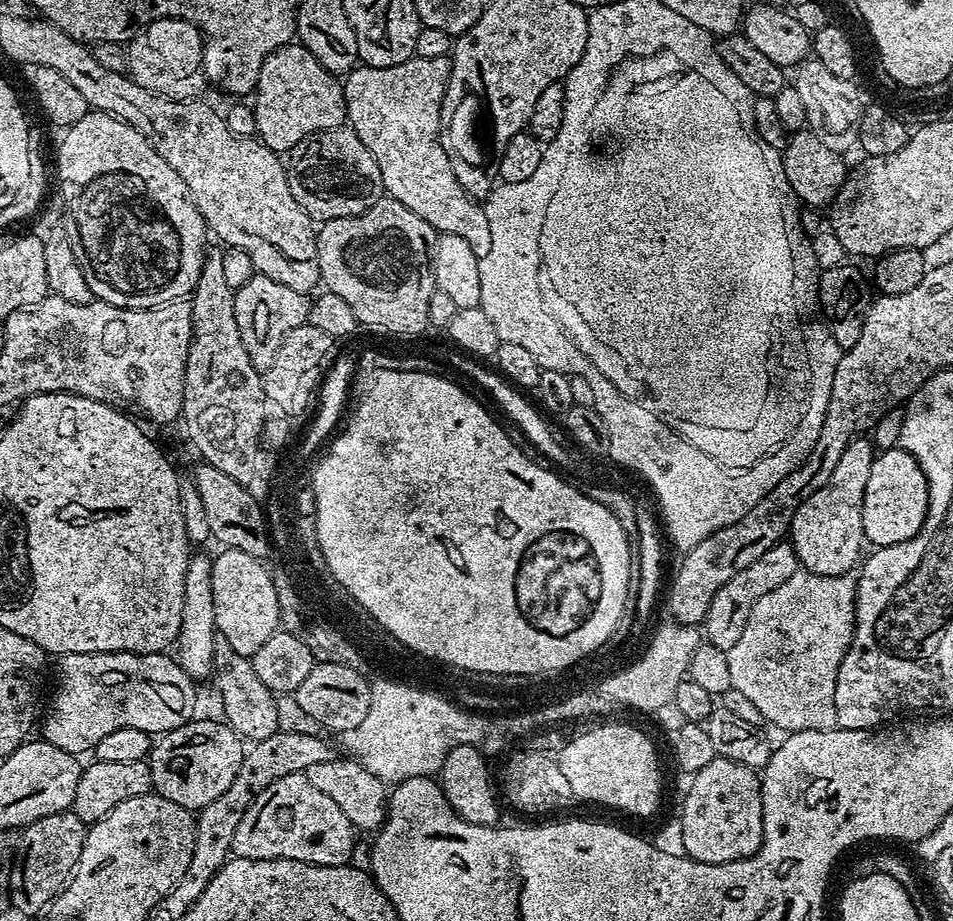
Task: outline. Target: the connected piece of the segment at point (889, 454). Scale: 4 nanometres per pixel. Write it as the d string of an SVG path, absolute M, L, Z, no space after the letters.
M897 446L885 448L873 459L870 479L866 481L866 498L862 498L864 539L876 548L906 542L920 532L928 509L928 483L922 466L909 452Z

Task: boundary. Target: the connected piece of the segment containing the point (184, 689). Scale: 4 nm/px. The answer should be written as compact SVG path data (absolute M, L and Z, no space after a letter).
M87 652L59 657L58 663L60 685L57 686L56 693L52 696L52 705L44 716L42 736L58 750L74 757L83 757L83 752L91 753L98 742L106 738L106 734L114 734L116 730L133 728L149 734L163 734L181 728L193 719L192 707L196 704L197 685L171 655L158 652Z

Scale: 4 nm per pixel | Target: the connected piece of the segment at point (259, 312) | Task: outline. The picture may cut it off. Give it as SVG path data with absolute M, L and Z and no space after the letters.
M253 274L235 293L234 318L238 322L238 334L242 334L242 346L246 346L252 365L263 374L270 370L274 354L278 354L278 346L282 346L286 334L307 324L312 300L305 293L290 290L290 286L282 286L282 282L259 274Z

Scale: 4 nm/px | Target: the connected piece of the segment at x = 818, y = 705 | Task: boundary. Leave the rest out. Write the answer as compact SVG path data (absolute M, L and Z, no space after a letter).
M798 570L778 590L758 598L754 610L750 610L750 618L746 622L746 630L742 630L742 638L728 651L727 656L730 668L730 682L743 697L758 708L762 721L770 722L776 728L781 728L781 733L801 732L802 730L826 730L836 727L836 711L834 710L834 686L838 678L838 666L846 654L852 641L852 625L856 622L856 576L819 576L807 570Z

